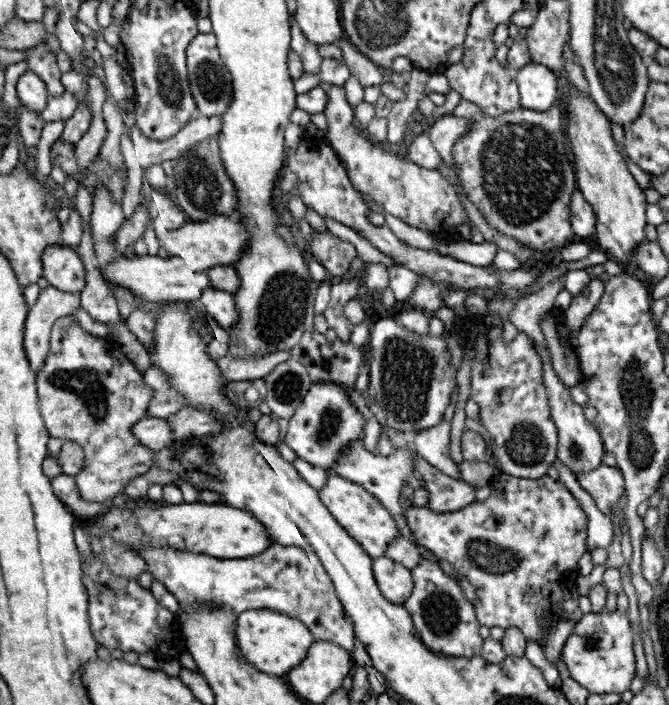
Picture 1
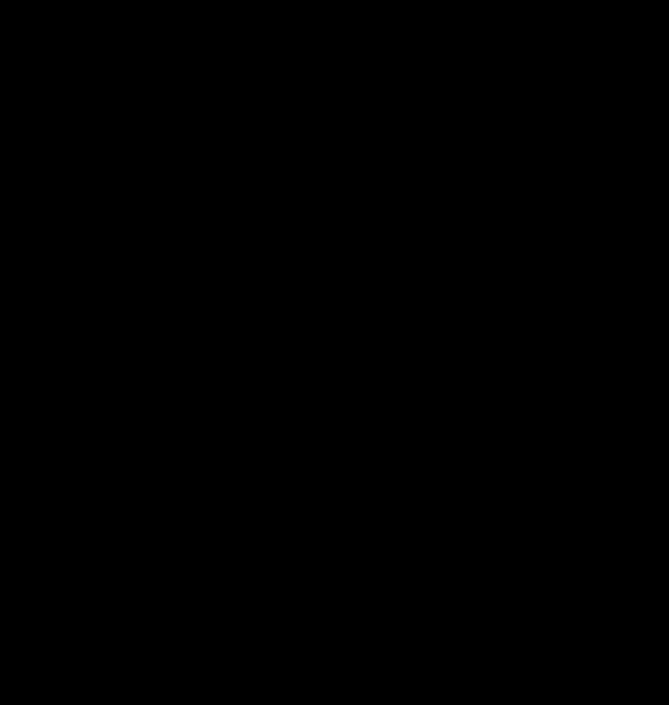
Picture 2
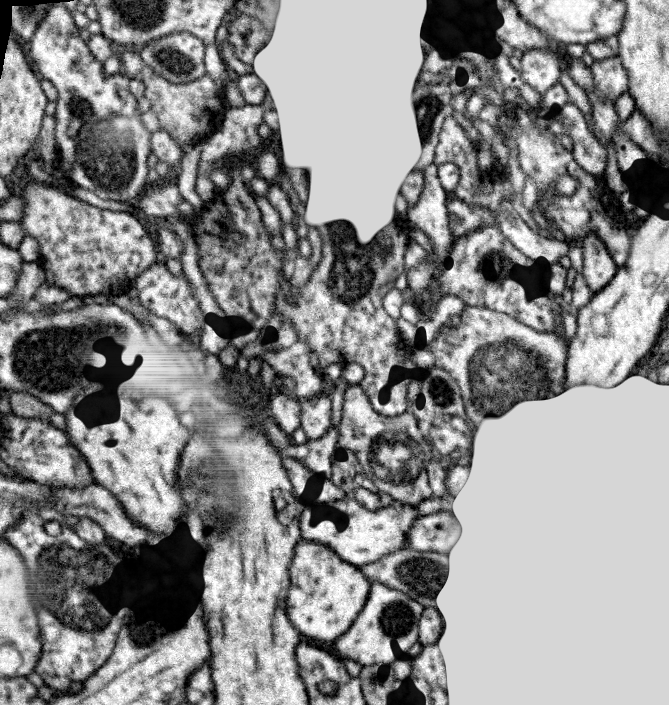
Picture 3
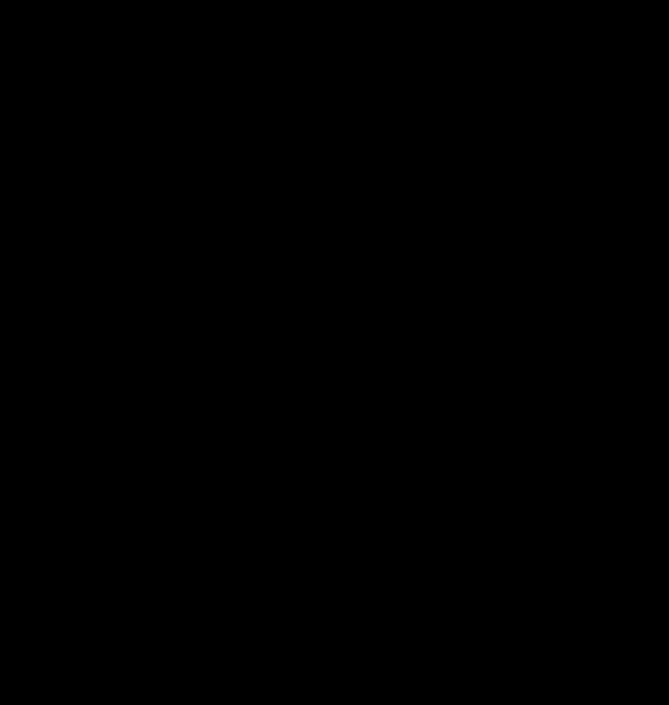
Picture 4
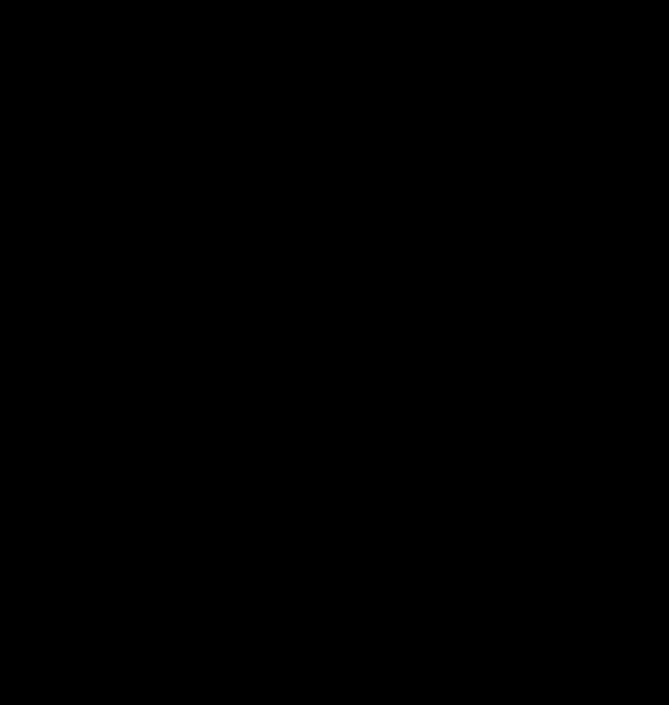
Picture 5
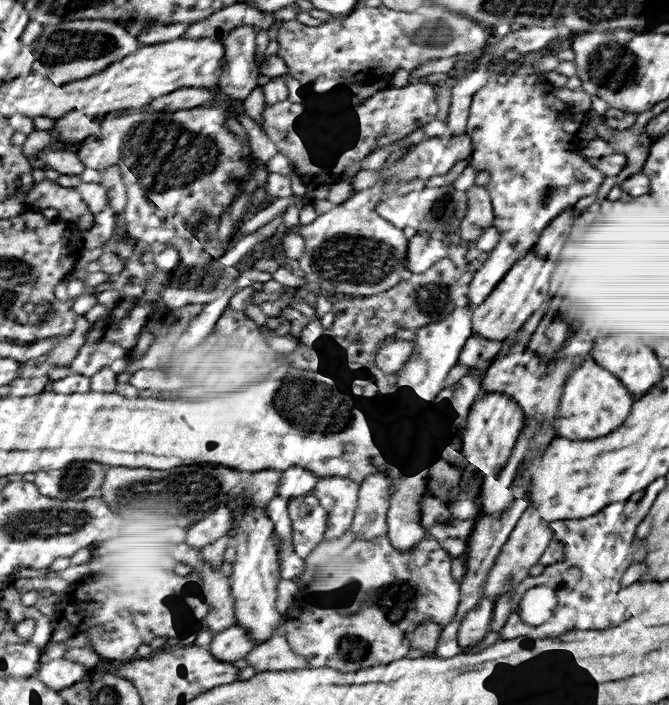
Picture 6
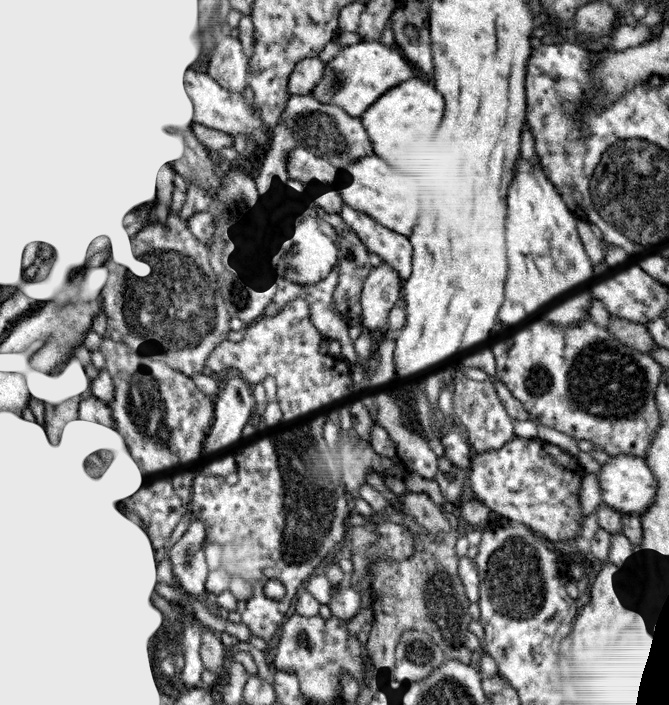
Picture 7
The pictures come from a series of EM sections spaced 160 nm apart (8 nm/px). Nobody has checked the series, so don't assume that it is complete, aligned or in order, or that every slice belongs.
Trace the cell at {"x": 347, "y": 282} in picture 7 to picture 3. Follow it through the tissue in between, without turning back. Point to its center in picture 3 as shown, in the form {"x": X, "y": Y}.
{"x": 346, "y": 473}

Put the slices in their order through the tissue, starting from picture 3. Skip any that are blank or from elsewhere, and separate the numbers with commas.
3, 7, 6, 1

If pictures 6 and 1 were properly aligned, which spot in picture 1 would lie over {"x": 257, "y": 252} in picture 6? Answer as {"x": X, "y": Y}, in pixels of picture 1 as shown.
{"x": 418, "y": 270}

